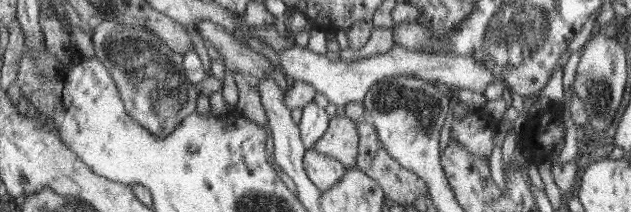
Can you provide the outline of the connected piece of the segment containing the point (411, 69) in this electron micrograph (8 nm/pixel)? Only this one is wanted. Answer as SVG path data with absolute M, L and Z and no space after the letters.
M394 44L388 52L365 58L363 61L352 62L345 65L343 61L328 60L325 55L314 54L305 48L292 47L276 53L279 58L280 68L287 77L294 81L311 84L317 93L323 94L331 104L345 106L349 102L360 102L364 99L367 89L381 79L401 75L411 75L445 84L452 92L466 88L477 92L485 92L485 86L496 79L502 78L491 75L481 63L466 55L449 54L446 58L438 54L425 54L421 51L407 51L400 44Z

